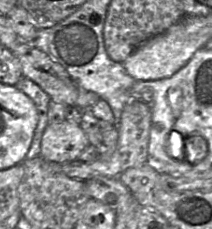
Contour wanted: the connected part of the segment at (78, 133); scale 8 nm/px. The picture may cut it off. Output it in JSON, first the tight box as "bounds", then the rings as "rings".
{"bounds":[39,120,89,163],"rings":[[[67,120],[49,123],[41,140],[39,156],[50,163],[69,163],[77,160],[88,144],[89,140],[79,125]]]}

